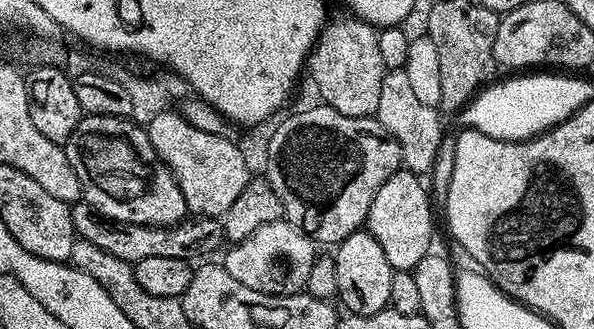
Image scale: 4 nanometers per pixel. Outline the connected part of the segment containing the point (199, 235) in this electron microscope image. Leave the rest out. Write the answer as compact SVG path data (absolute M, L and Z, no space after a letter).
M77 201L71 204L74 229L79 238L93 242L98 249L122 257L122 261L135 265L142 257L178 257L191 260L192 255L200 255L211 247L216 247L224 239L224 224L216 217L189 217L183 223L173 227L151 227L137 223L113 223L104 218L86 202Z

